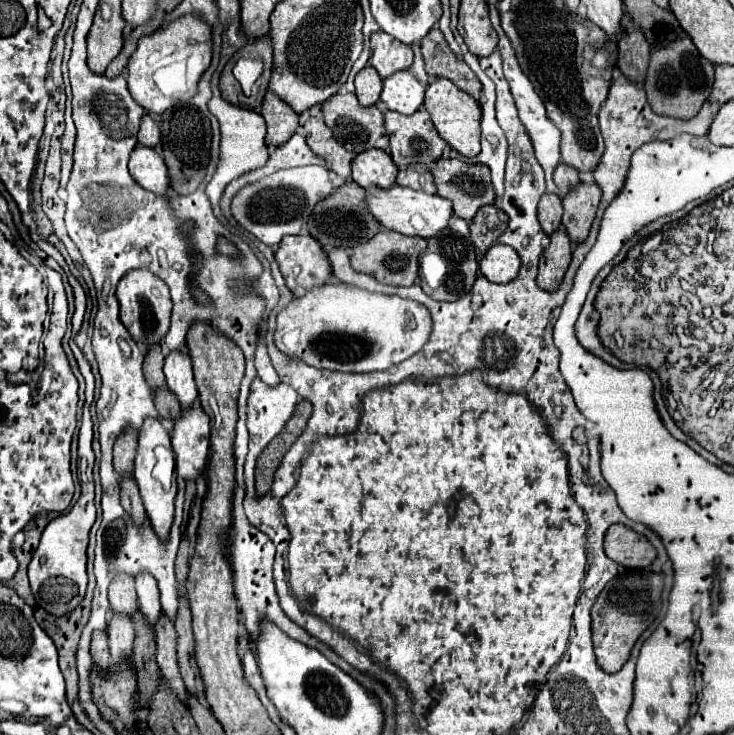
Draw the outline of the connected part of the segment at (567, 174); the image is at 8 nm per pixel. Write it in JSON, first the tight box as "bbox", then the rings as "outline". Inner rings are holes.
{"bbox":[554,162,580,192],"outline":[[[560,162],[554,170],[554,182],[562,192],[568,192],[572,188],[576,188],[576,182],[580,182],[578,178],[578,170],[572,166],[566,166],[564,162]]]}

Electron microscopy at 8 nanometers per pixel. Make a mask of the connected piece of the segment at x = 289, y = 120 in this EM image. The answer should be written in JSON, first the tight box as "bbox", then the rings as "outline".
{"bbox":[262,90,298,146],"outline":[[[270,90],[262,102],[262,116],[268,126],[268,146],[282,146],[298,128],[298,114]]]}

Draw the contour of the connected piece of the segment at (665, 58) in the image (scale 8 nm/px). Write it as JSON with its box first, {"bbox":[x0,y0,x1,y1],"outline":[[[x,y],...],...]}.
{"bbox":[644,36,714,120],"outline":[[[688,36],[676,38],[664,48],[654,48],[650,54],[650,64],[644,80],[644,88],[648,94],[648,104],[652,110],[664,116],[688,120],[694,118],[704,104],[704,100],[710,96],[714,82],[714,66],[708,62],[700,52],[696,50],[694,42]]]}

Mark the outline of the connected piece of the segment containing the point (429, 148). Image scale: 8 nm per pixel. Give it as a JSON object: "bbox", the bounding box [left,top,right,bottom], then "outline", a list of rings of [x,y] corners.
{"bbox":[384,108,446,168],"outline":[[[424,108],[412,116],[402,116],[390,110],[384,116],[386,130],[390,136],[392,158],[398,168],[408,166],[412,162],[430,164],[442,156],[446,142],[436,132],[430,114]]]}

